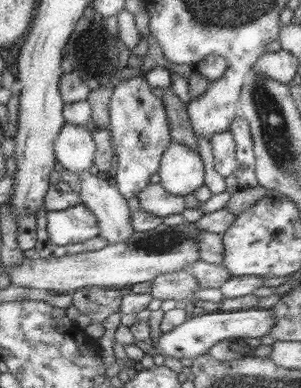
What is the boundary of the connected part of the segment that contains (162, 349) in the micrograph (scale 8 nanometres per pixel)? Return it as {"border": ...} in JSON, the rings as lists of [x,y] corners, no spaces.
{"border":[[[248,308],[246,311],[229,311],[223,312],[219,310],[209,309],[200,316],[185,319],[185,322],[178,324],[172,331],[163,333],[157,339],[157,354],[166,354],[175,358],[195,358],[197,355],[207,352],[216,342],[225,339],[247,338],[255,342],[265,336],[270,331],[270,326],[276,323],[276,316],[273,311],[261,308]]]}

